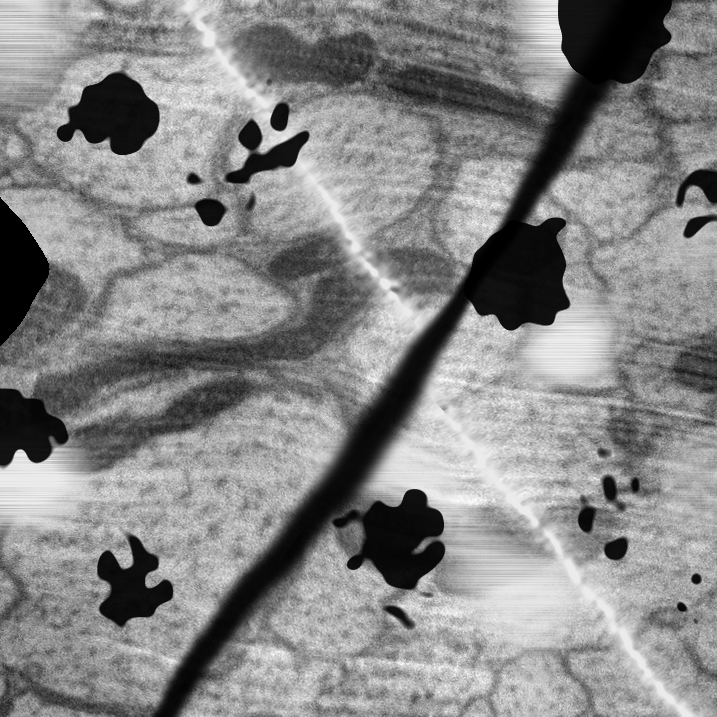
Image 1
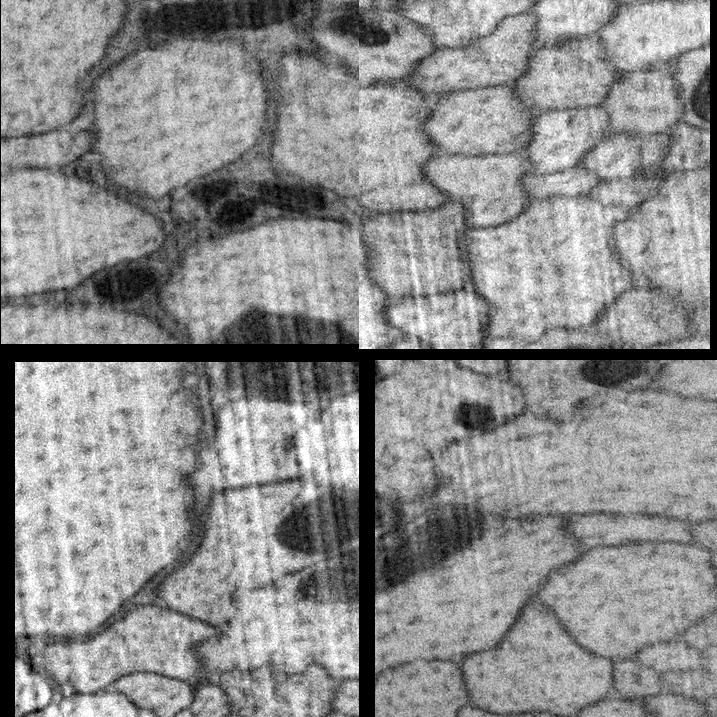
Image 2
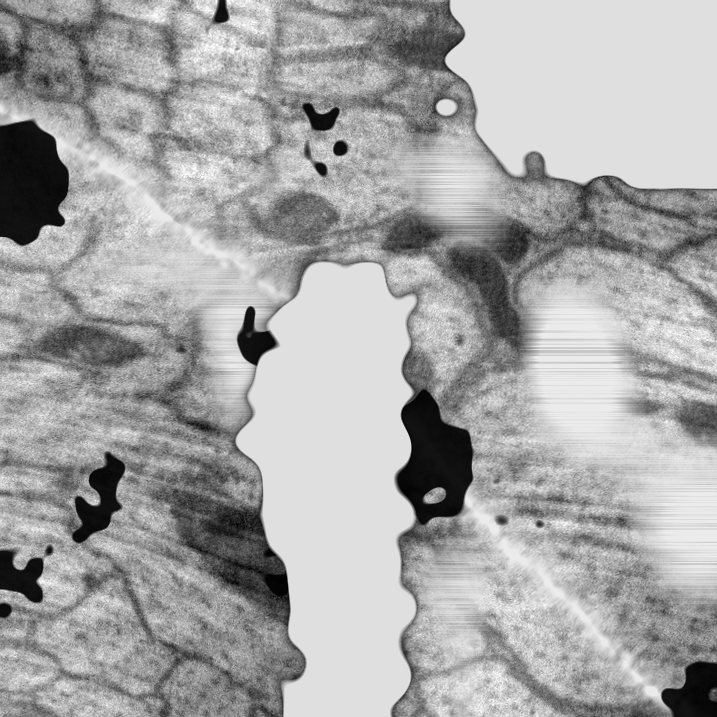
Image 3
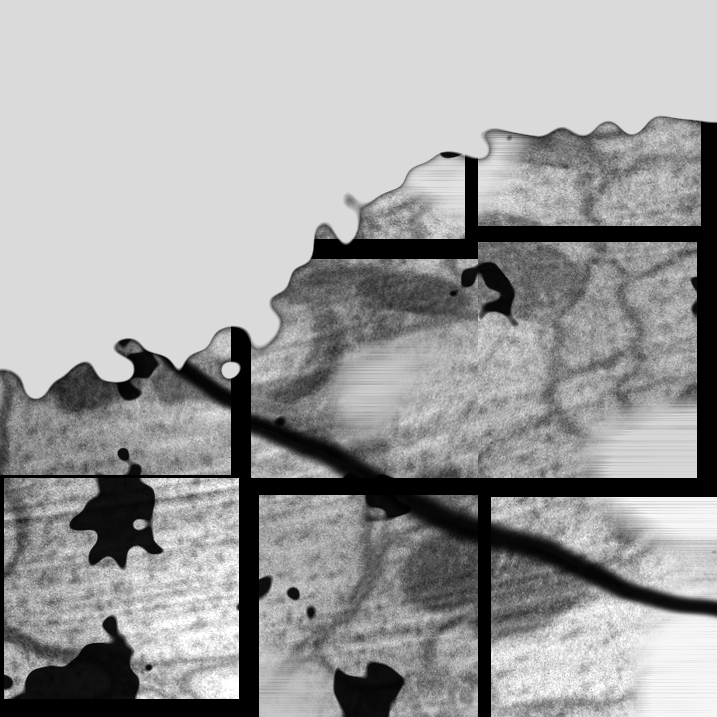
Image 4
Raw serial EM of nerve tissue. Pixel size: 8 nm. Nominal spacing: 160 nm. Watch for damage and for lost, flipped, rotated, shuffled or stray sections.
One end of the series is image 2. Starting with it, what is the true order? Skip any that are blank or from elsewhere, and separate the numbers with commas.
2, 3, 1, 4

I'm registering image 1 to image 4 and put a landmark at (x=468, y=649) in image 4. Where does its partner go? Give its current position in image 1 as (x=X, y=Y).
(x=467, y=599)

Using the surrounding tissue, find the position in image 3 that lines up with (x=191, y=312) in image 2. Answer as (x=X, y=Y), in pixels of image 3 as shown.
(x=492, y=371)

